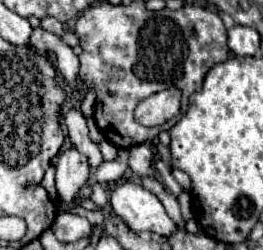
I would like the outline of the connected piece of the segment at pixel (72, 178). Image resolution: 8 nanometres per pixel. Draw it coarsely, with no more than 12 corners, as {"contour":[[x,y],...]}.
{"contour":[[72,147],[56,157],[56,189],[72,201],[90,179],[88,157]]}

